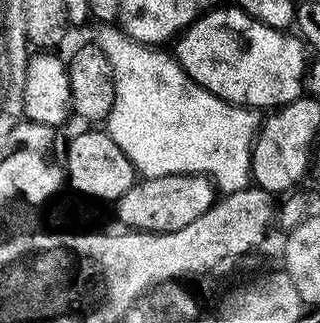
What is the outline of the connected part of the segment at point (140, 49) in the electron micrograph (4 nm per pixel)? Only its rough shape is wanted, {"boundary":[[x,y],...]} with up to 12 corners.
{"boundary":[[100,27],[105,131],[140,177],[248,187],[260,113]]}

